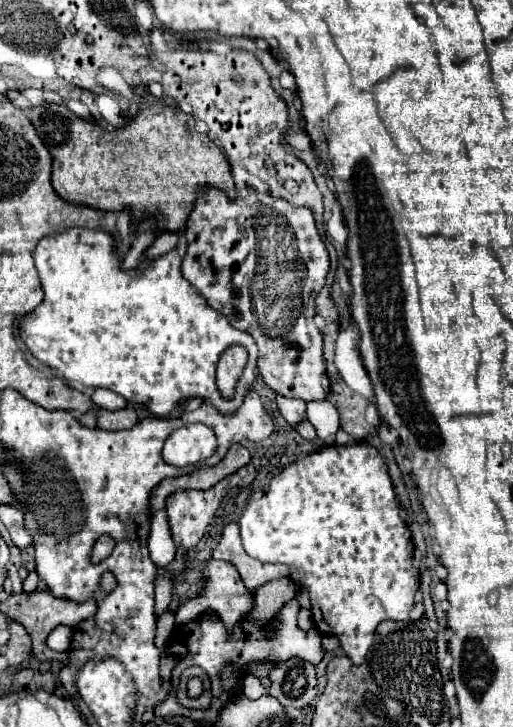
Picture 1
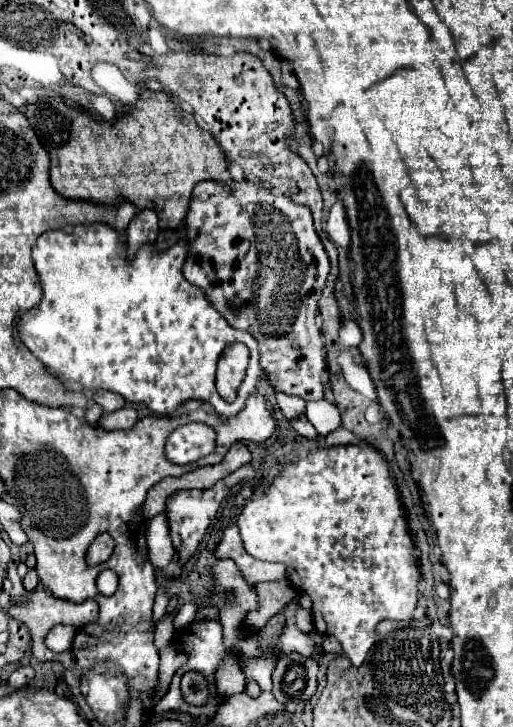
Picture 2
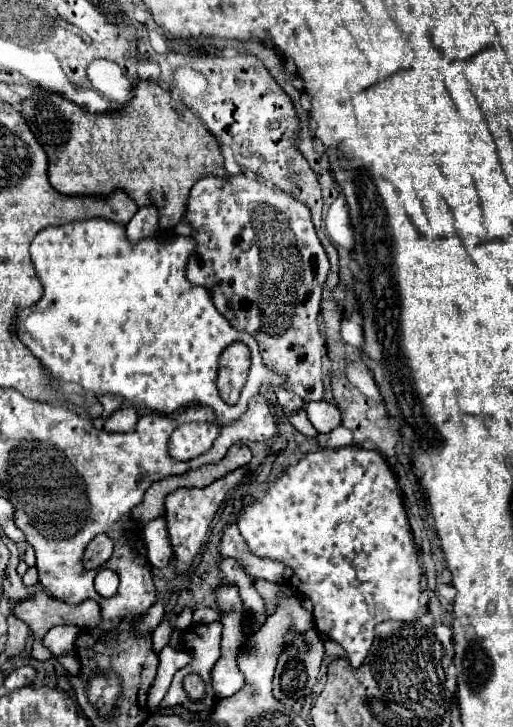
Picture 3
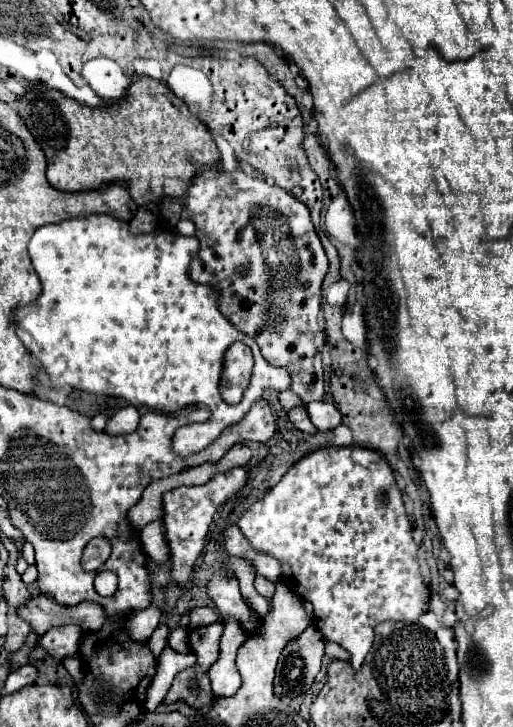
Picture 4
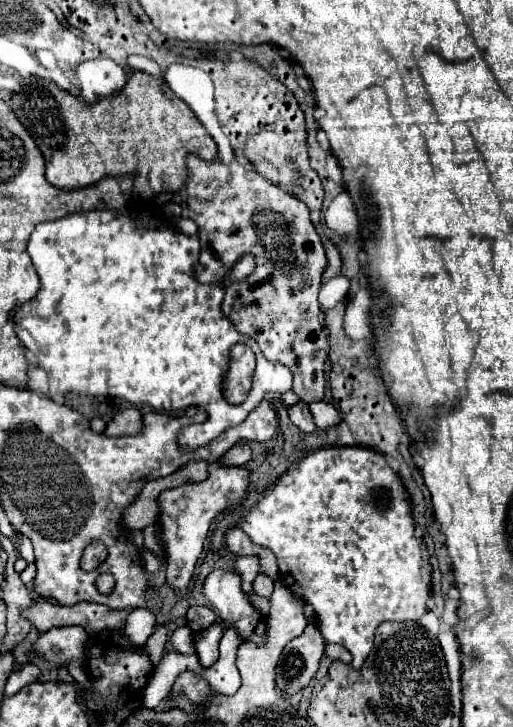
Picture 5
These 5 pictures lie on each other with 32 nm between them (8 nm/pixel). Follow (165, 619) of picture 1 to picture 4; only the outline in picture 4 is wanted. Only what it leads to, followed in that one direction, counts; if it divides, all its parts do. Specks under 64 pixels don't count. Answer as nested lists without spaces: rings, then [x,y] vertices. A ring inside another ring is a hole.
[[[160,624],[154,630],[154,634],[148,638],[148,648],[150,648],[150,652],[154,654],[156,660],[160,658],[160,654],[162,654],[162,650],[164,650],[166,644],[168,644],[168,626],[166,624]]]

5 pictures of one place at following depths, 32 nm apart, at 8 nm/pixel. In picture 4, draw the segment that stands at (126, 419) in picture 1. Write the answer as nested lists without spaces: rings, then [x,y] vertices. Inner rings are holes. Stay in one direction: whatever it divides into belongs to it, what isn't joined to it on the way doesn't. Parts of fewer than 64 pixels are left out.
[[[126,406],[122,410],[116,410],[114,416],[108,420],[106,424],[106,434],[110,436],[120,436],[120,434],[130,434],[130,432],[136,432],[140,424],[140,414],[134,406]]]

